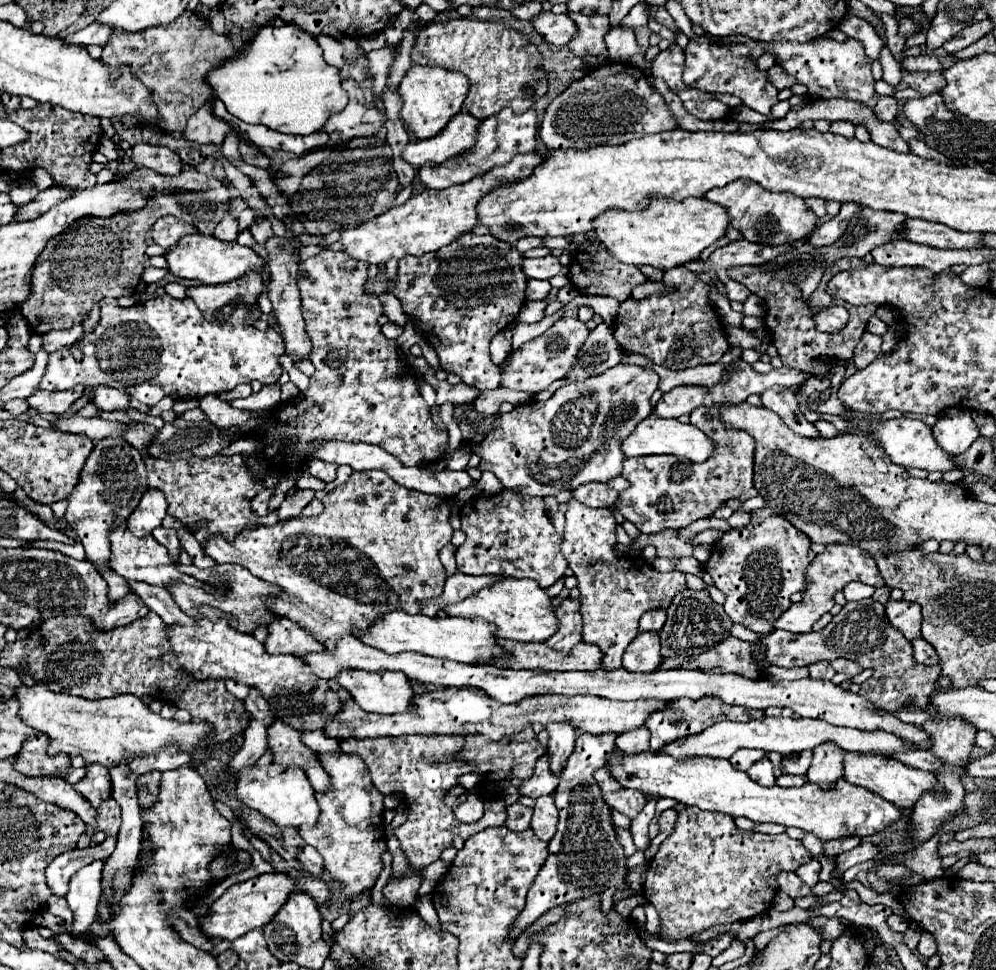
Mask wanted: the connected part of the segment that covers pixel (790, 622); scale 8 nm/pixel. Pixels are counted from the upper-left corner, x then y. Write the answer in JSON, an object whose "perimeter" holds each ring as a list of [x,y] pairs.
{"perimeter":[[[831,543],[831,545],[827,545],[825,551],[821,555],[817,555],[809,563],[809,567],[805,571],[805,579],[807,579],[807,587],[803,591],[803,601],[791,605],[775,621],[775,629],[785,629],[785,631],[791,631],[791,633],[809,633],[811,627],[813,627],[813,623],[819,621],[819,617],[825,615],[835,605],[833,595],[837,591],[842,591],[851,581],[867,583],[871,587],[885,587],[885,581],[879,575],[873,557],[867,551],[863,551],[863,549],[855,547],[855,545],[843,545],[843,543]]]}

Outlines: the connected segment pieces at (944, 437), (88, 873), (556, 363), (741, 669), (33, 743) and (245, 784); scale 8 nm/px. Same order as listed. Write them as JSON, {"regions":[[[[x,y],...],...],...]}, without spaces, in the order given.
{"regions":[[[[961,409],[957,415],[939,415],[937,423],[933,425],[935,439],[947,453],[965,453],[973,441],[979,437],[979,429],[971,419],[971,413]]],[[[93,861],[85,867],[81,867],[69,883],[69,893],[67,893],[67,903],[69,909],[75,915],[73,921],[73,935],[83,935],[91,927],[91,923],[97,917],[97,905],[103,893],[101,887],[101,869],[103,861]]],[[[563,317],[563,319],[555,321],[555,325],[551,325],[541,337],[527,341],[525,345],[515,349],[507,357],[507,361],[501,369],[501,387],[527,391],[533,395],[547,389],[553,381],[563,379],[565,373],[573,367],[577,353],[583,347],[587,335],[589,335],[589,329],[579,319],[565,319]]],[[[727,637],[713,649],[707,649],[695,657],[691,657],[689,663],[685,663],[681,669],[695,669],[695,671],[719,671],[719,673],[737,673],[743,677],[761,677],[763,669],[753,663],[753,643]]],[[[41,733],[27,737],[21,751],[15,755],[15,769],[27,777],[65,775],[71,769],[69,755],[57,753],[55,757],[49,757],[43,745],[47,745],[47,739]]],[[[271,763],[267,767],[245,767],[237,773],[237,797],[251,809],[259,811],[279,827],[313,825],[319,819],[319,807],[315,791],[307,781],[307,775],[295,765]]]]}

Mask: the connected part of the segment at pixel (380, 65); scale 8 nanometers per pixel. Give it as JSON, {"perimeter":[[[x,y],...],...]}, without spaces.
{"perimeter":[[[385,45],[383,49],[367,53],[371,83],[373,83],[373,89],[377,95],[381,95],[383,89],[387,87],[387,77],[391,73],[391,65],[395,61],[395,51],[397,51],[395,45]]]}

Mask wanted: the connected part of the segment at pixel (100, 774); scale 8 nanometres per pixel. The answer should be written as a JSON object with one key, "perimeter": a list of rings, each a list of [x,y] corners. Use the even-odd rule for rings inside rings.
{"perimeter":[[[93,763],[87,765],[87,775],[73,785],[73,789],[83,795],[93,807],[99,807],[111,795],[111,779],[107,777],[107,767]]]}

